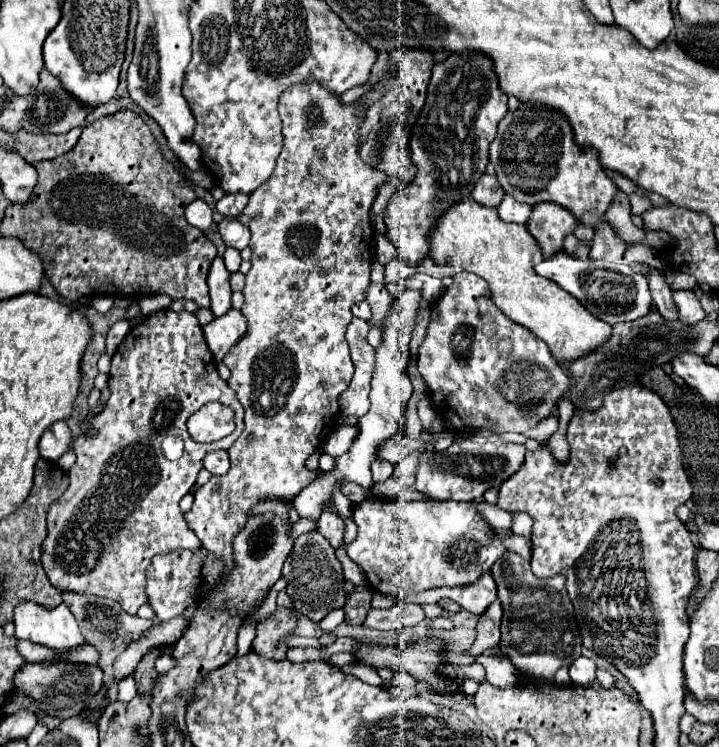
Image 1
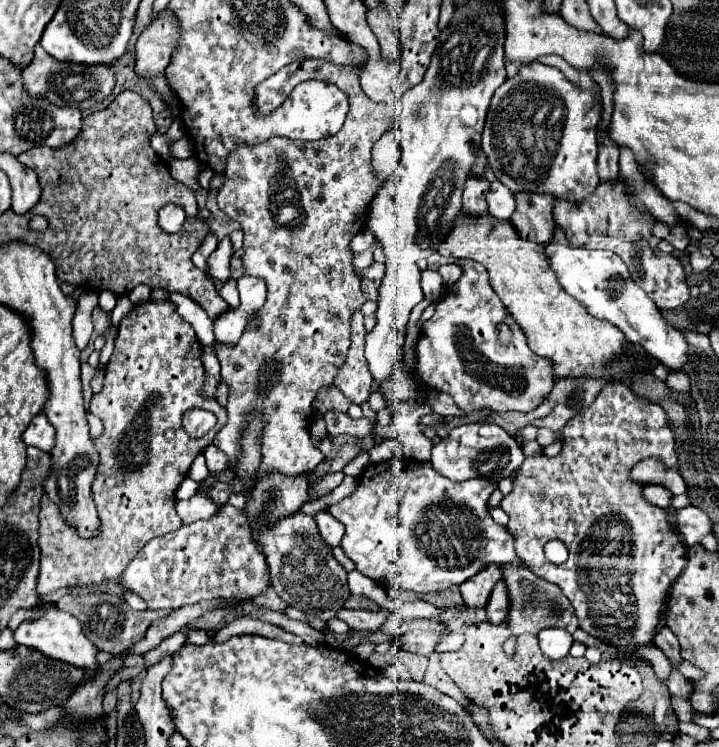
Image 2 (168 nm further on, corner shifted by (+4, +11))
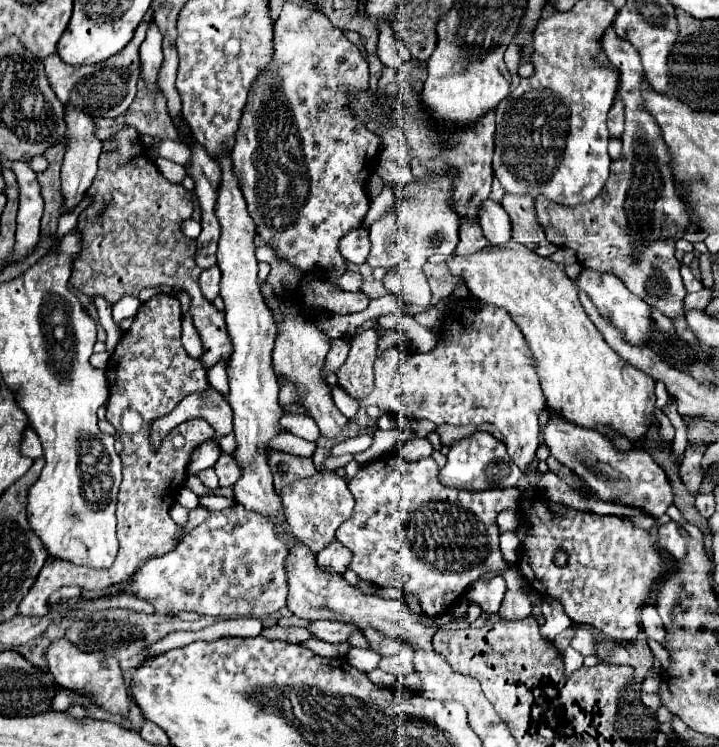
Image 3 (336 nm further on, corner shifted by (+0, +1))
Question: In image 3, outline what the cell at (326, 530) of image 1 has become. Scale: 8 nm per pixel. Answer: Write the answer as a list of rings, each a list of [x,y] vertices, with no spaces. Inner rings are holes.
[[[333,538],[319,554],[317,554],[317,562],[323,568],[329,568],[333,572],[343,574],[351,562],[351,550],[345,548],[337,538]]]

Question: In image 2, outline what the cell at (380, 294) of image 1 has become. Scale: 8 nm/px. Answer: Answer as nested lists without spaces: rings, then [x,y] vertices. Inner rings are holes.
[[[375,240],[375,242],[373,242],[373,246],[371,246],[371,248],[367,248],[365,252],[355,254],[353,266],[355,266],[355,270],[357,270],[357,272],[361,272],[363,268],[367,268],[367,266],[371,266],[371,264],[373,264],[373,250],[375,250],[375,246],[377,246],[377,240]]]

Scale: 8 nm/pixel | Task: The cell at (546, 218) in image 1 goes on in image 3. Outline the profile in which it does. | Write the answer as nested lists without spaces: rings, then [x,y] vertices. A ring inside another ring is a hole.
[[[505,194],[501,206],[507,210],[513,226],[513,242],[535,248],[547,242],[545,230],[537,220],[533,198],[529,196],[511,196]]]

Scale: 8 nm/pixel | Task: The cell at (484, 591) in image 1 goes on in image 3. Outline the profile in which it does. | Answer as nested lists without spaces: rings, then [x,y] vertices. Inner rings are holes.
[[[495,576],[487,580],[477,580],[467,590],[467,600],[481,606],[481,610],[487,614],[497,614],[503,594],[505,594],[505,580],[503,576]]]

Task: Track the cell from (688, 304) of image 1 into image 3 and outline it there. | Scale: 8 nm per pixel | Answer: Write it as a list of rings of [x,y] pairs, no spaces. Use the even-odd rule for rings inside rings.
[[[607,26],[605,28],[605,32],[603,32],[603,38],[601,38],[601,42],[603,42],[603,50],[605,50],[605,54],[609,56],[609,60],[619,68],[619,72],[621,72],[621,90],[619,90],[619,94],[621,94],[621,98],[623,98],[623,102],[625,102],[625,132],[623,132],[623,136],[621,136],[621,140],[623,140],[623,156],[621,156],[621,160],[619,162],[613,162],[613,164],[619,164],[619,166],[611,166],[611,176],[609,176],[609,182],[605,184],[605,190],[601,190],[601,194],[593,200],[593,202],[589,202],[589,204],[585,204],[585,206],[575,206],[575,208],[569,208],[569,206],[557,206],[557,204],[553,204],[553,202],[549,202],[547,198],[535,198],[535,210],[537,210],[537,216],[539,216],[539,222],[541,222],[541,226],[545,228],[545,234],[547,234],[547,240],[551,242],[551,244],[555,244],[555,246],[559,246],[559,248],[571,248],[571,250],[575,250],[577,252],[577,258],[579,258],[579,262],[581,262],[581,266],[585,266],[585,268],[593,268],[593,270],[599,270],[599,272],[605,272],[605,270],[609,270],[609,272],[613,272],[613,274],[617,274],[617,278],[621,278],[621,282],[635,294],[635,296],[639,296],[641,300],[645,300],[651,308],[655,308],[655,310],[659,310],[661,314],[665,314],[667,318],[679,318],[679,316],[683,316],[685,314],[685,306],[683,306],[683,300],[685,300],[685,294],[687,294],[687,290],[685,290],[685,286],[683,286],[683,280],[681,280],[681,274],[679,274],[679,260],[675,258],[675,242],[679,240],[679,238],[683,238],[683,232],[685,232],[685,228],[687,228],[687,224],[689,224],[689,212],[687,212],[687,208],[683,206],[683,202],[679,200],[679,196],[677,196],[677,192],[675,192],[675,182],[673,182],[673,176],[671,176],[671,170],[669,170],[669,152],[665,150],[665,142],[661,142],[661,134],[659,134],[659,130],[657,130],[657,124],[653,122],[653,118],[641,108],[641,104],[643,104],[643,100],[641,100],[641,78],[643,78],[643,66],[641,66],[641,60],[639,60],[639,54],[637,54],[637,50],[635,50],[635,46],[631,44],[631,42],[627,42],[627,40],[623,40],[623,38],[619,38],[617,34],[615,34],[615,30],[613,30],[613,26]]]

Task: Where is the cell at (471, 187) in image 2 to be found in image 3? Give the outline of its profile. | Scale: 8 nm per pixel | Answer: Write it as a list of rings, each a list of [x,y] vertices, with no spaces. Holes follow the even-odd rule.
[[[461,218],[461,226],[459,226],[459,246],[455,250],[455,254],[473,254],[481,248],[485,248],[489,242],[483,236],[481,224],[475,218]]]

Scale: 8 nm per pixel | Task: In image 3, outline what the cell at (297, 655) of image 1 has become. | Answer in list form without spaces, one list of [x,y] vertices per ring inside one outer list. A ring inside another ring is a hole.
[[[305,640],[301,646],[309,648],[314,654],[321,654],[321,656],[345,656],[349,650],[347,642],[329,643],[323,640]]]

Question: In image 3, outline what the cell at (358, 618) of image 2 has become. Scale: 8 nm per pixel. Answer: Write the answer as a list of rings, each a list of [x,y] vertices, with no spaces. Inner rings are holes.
[[[315,620],[309,626],[309,632],[313,632],[323,642],[347,642],[347,638],[353,632],[359,632],[355,624],[349,622],[333,622],[333,620]]]

